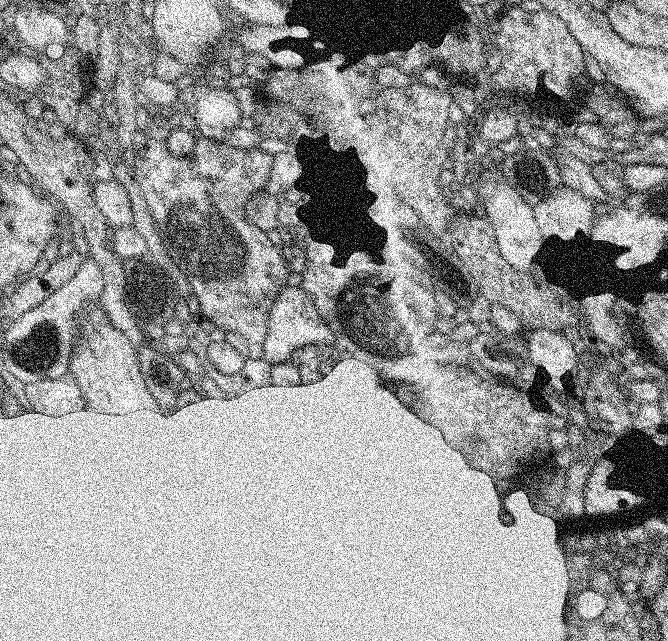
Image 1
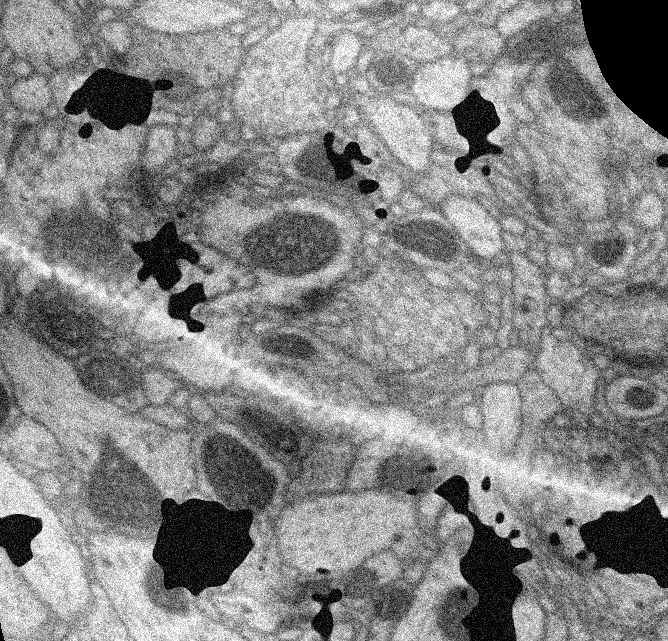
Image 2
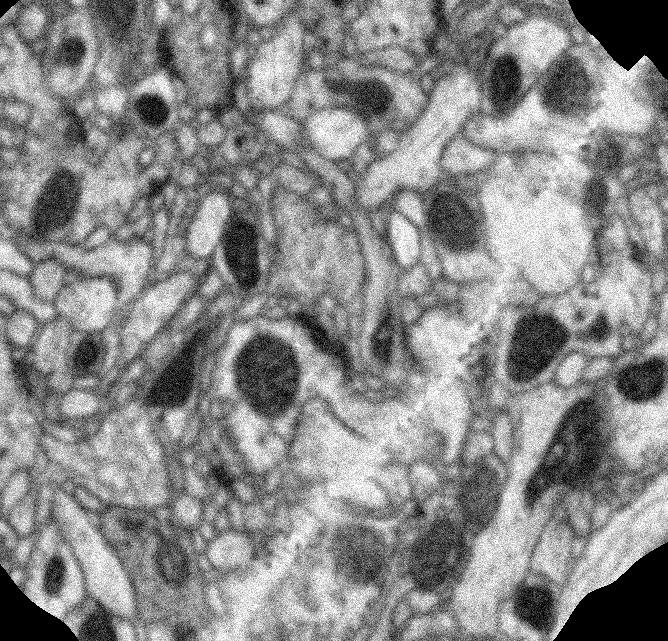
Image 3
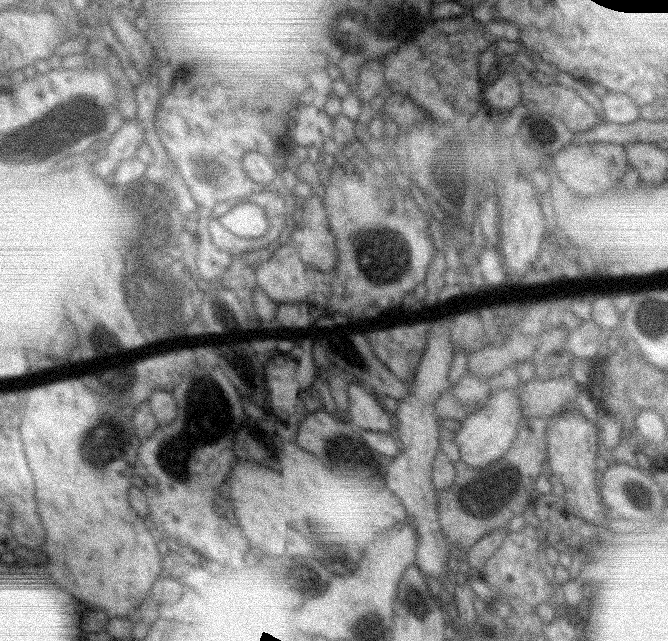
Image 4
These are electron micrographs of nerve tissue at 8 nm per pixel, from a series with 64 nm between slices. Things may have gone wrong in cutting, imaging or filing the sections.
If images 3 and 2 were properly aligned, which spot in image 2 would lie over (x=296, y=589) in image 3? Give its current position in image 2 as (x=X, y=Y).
(x=78, y=173)

